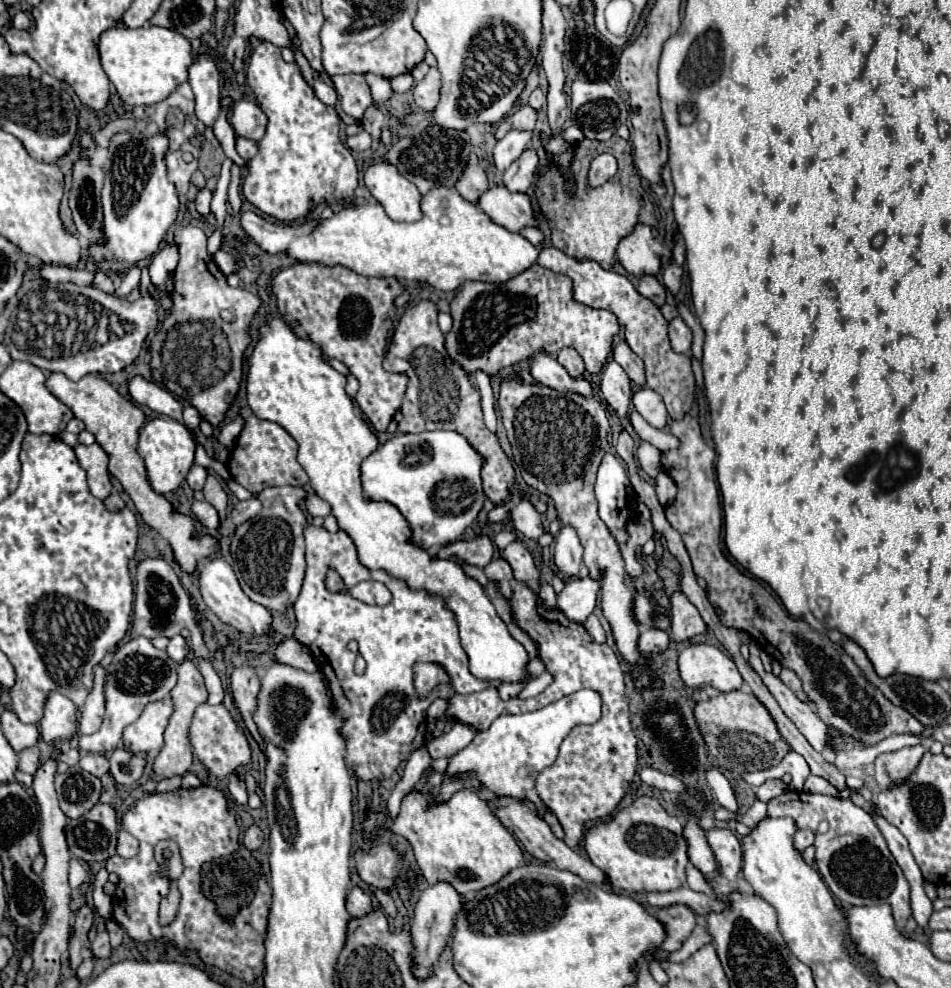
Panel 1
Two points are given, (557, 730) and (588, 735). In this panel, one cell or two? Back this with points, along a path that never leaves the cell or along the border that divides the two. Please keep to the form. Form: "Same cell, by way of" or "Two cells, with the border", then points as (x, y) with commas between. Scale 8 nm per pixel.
Two cells, with the border (601, 698), (601, 719), (595, 722), (595, 724), (575, 726), (571, 733), (563, 740), (555, 763), (545, 768)

